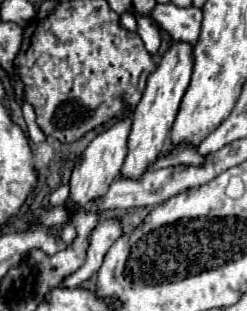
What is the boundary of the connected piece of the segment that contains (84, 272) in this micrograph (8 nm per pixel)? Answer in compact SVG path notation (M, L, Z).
M118 217L100 221L98 227L90 233L90 241L88 241L88 249L86 249L86 261L84 265L74 271L72 275L64 277L62 285L64 287L80 287L84 281L88 281L102 265L106 251L112 247L112 243L122 235L122 221Z

